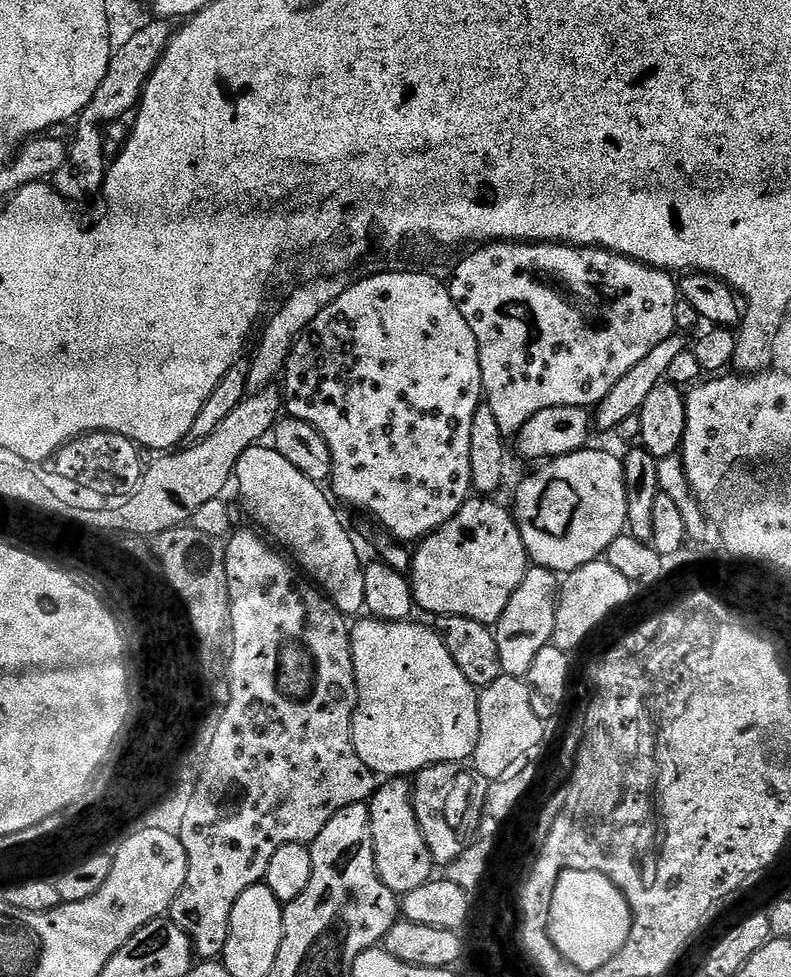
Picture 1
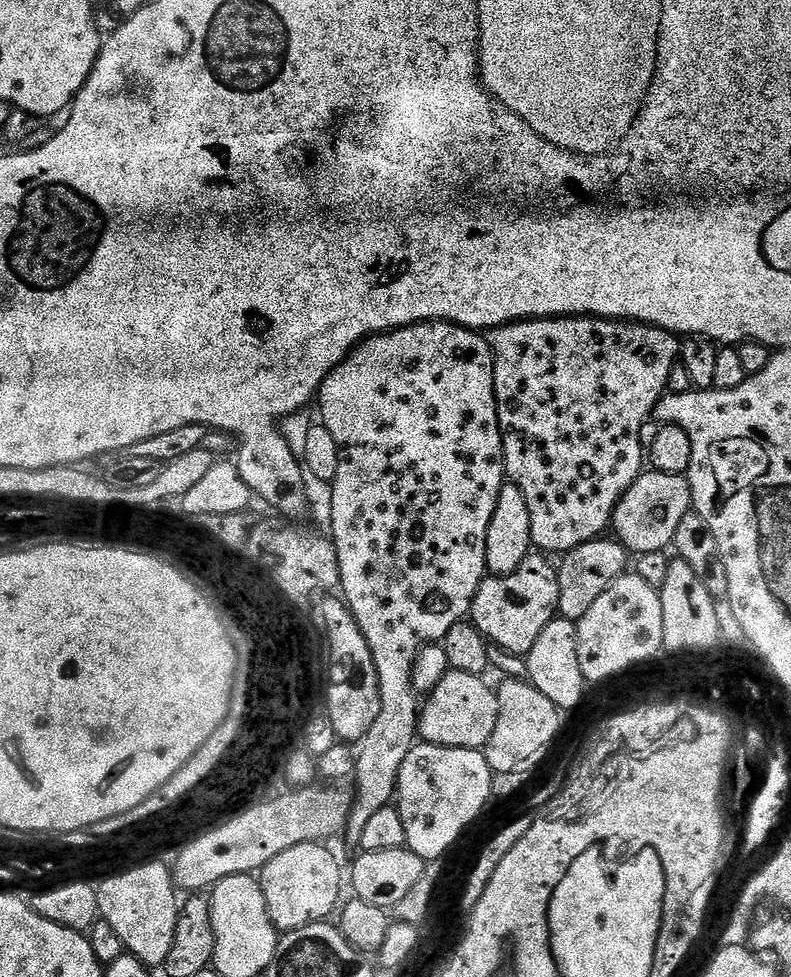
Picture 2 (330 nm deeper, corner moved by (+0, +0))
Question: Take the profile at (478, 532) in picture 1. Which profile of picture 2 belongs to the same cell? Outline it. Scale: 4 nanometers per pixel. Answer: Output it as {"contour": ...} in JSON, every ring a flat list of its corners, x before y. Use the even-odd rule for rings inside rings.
{"contour":[[529,554,509,576,485,575,472,603,470,619,491,643,506,652,527,657,538,634,558,616,558,572,544,554]]}

